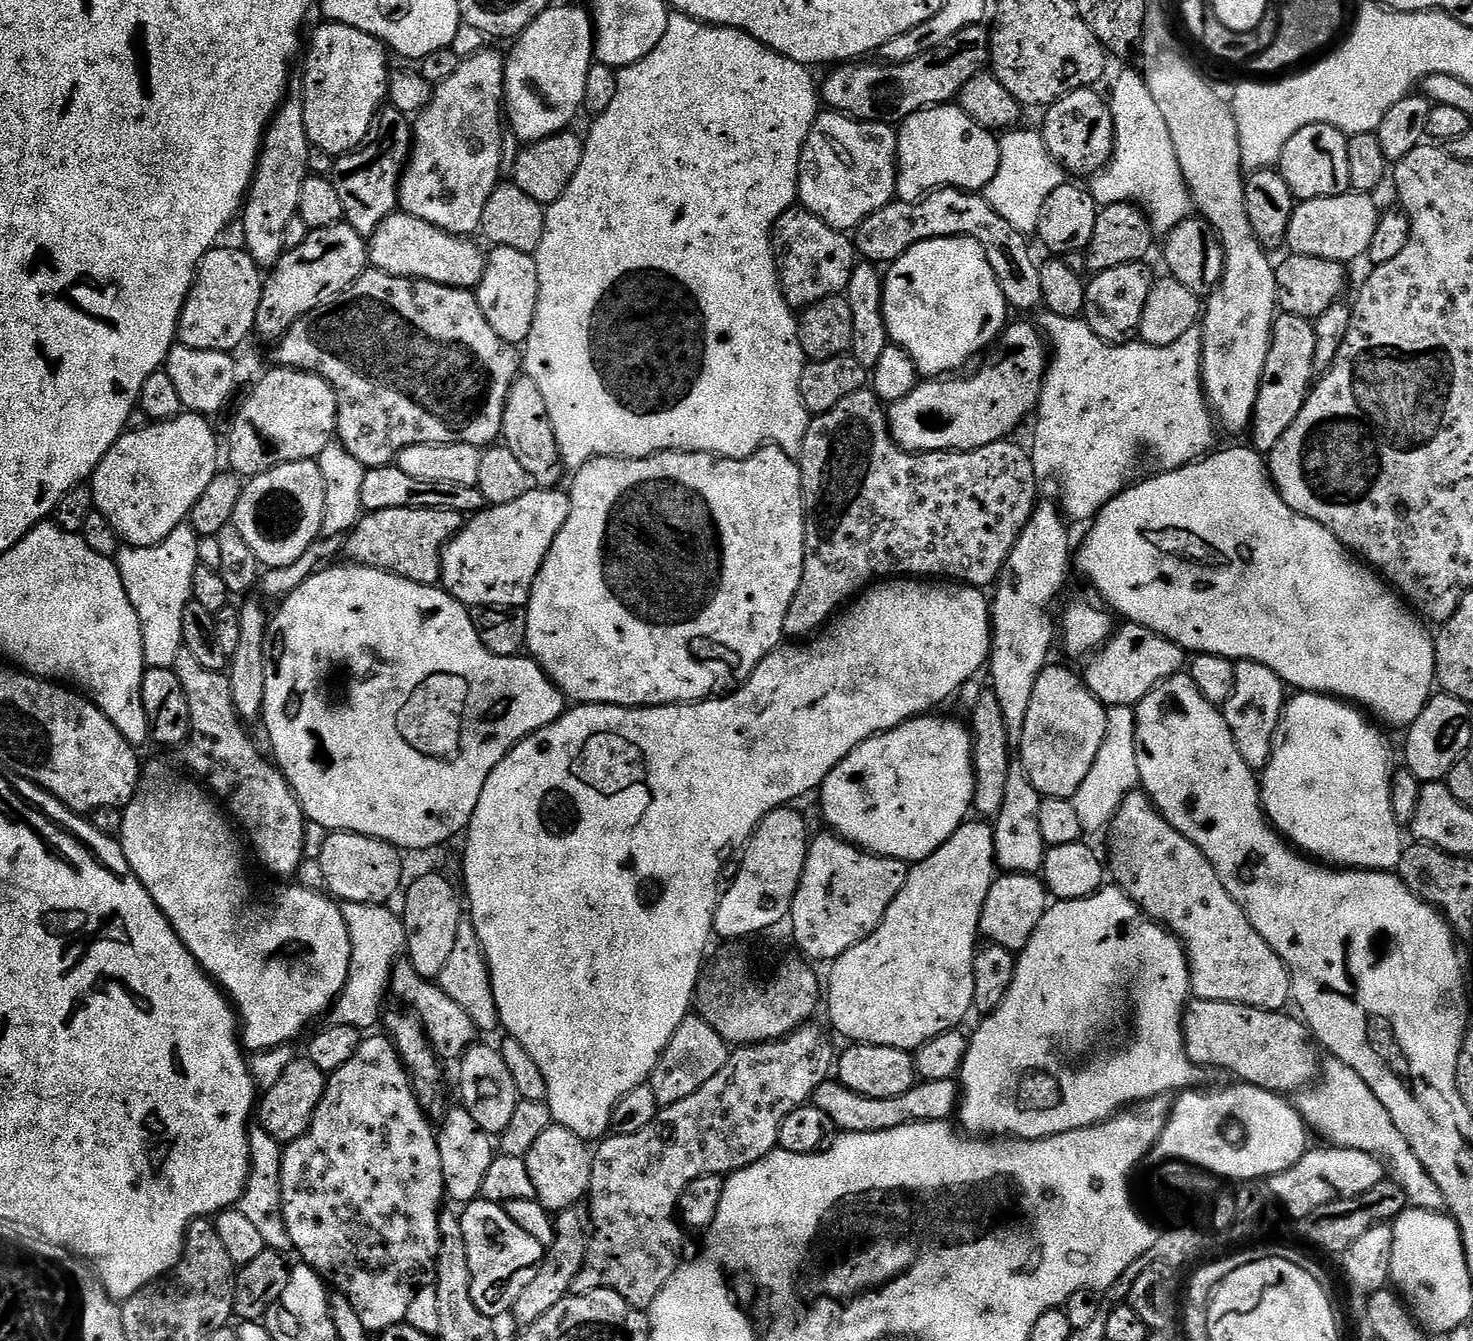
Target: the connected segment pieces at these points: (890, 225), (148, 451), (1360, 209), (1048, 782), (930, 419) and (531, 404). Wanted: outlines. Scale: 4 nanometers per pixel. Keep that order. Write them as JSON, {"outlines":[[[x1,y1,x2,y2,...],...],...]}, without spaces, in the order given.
{"outlines":[[[938,188,912,204,899,198,893,199,892,203,882,206,882,210,870,214,870,218,856,227,854,243,857,253,865,261,887,266,918,242,947,236,969,236,986,249,988,261,998,278,998,284,1002,286,1009,309,1028,312,1043,305,1040,264,1028,249,1029,237,1010,226,1010,222,1006,222,1006,218,1002,218,1002,214,990,206,987,195,978,192]],[[185,411,172,420,149,423,137,433,125,431,114,447,102,458,102,462,90,477,92,502,95,511,101,512,116,528,121,541,134,548,145,548,162,542,178,525,191,517,194,502,202,498,206,486,221,471,222,444,216,441,213,421,207,416]],[[1346,191,1340,196,1330,198,1314,198,1299,201,1290,220,1290,230,1286,241,1287,251,1293,256,1309,256,1323,260,1339,260,1349,262,1367,257,1368,247,1374,239,1374,232,1378,230,1378,222,1382,215,1382,208,1375,204,1373,197,1366,192]],[[1049,666,1042,670,1042,674,1038,678,1038,682,1034,686,1034,698,1030,698,1030,710,1026,710,1026,726,1020,735,1020,742,1018,745,1019,759,1024,761,1024,768,1029,772,1032,778,1032,785,1040,791,1041,797,1047,798,1053,796,1054,798,1069,799,1078,790,1078,786,1082,786,1082,781,1086,779,1086,774,1090,774,1090,766,1094,766,1094,758,1098,758,1098,746,1102,746,1102,742,1106,738,1106,708,1097,700,1093,692,1084,683,1079,675,1076,676,1068,668,1055,668]],[[1012,322,1005,328,998,344,999,347,991,353,993,356,973,376,952,374,947,378,928,378,917,383,916,389,906,394,906,398,891,401,887,409,888,428,900,447,908,452,969,452,999,440,1009,439,1013,435,1011,432,1027,416,1031,417,1035,413,1036,406,1040,403,1040,391,1050,359,1050,348,1045,337,1035,323]],[[520,378,512,385,506,402,502,444,509,448,514,458,518,458,518,462,522,462,522,466,526,466,533,481,541,488,555,489,559,485,556,483,563,478,564,472,566,473,566,465,560,459,560,447,556,441,554,426,548,417,546,398,542,398,542,390,538,390,533,380]]]}

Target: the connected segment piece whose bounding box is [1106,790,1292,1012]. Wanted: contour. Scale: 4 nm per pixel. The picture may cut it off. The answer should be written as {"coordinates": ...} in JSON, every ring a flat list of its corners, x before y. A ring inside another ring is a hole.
{"coordinates":[[1143,790,1130,793,1116,812,1110,827,1107,829,1108,848,1112,851,1110,860,1110,876,1121,890,1140,907,1145,916,1161,923,1169,932,1183,942,1188,953,1188,970,1192,973,1191,995,1198,1000,1210,1002,1234,1002,1254,1006,1262,1010,1278,1012,1287,1009,1292,1000,1292,979,1287,966,1274,954,1274,950,1254,930,1248,921,1247,914,1240,909,1238,902,1230,898,1226,886,1222,886,1222,878,1214,870,1214,866,1170,822,1156,809,1154,802]]}

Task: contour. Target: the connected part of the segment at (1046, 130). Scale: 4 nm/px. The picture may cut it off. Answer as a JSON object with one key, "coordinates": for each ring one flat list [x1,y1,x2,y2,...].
{"coordinates":[[1095,87,1079,88,1063,96,1061,100,1056,101,1047,109,1048,117,1044,120,1044,128,1042,127,1044,144,1053,160,1059,162,1065,173,1072,175,1073,172,1074,175,1085,176,1085,178,1091,178,1097,172,1103,172,1116,150,1116,131,1114,130,1112,109,1109,101,1105,97,1103,100,1096,91]]}

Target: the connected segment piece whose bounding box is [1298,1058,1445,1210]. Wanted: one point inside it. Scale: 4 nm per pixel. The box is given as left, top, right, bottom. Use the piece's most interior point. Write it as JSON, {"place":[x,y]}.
{"place":[1344,1109]}

